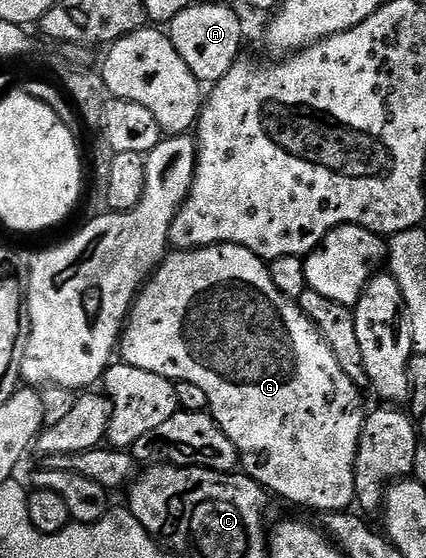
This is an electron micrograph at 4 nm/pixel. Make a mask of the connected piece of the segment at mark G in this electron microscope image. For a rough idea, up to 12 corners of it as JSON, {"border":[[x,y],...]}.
{"border":[[177,250],[122,361],[195,382],[244,475],[355,504],[358,385],[269,266]]}

